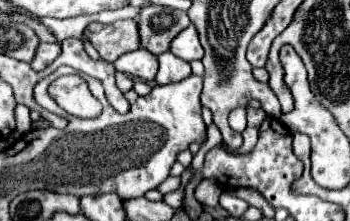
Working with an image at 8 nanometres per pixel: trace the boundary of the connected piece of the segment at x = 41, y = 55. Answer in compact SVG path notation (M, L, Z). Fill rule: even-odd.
M40 43L38 49L36 49L36 55L34 55L34 61L30 65L32 65L34 71L42 71L58 55L60 55L60 45L58 43Z

